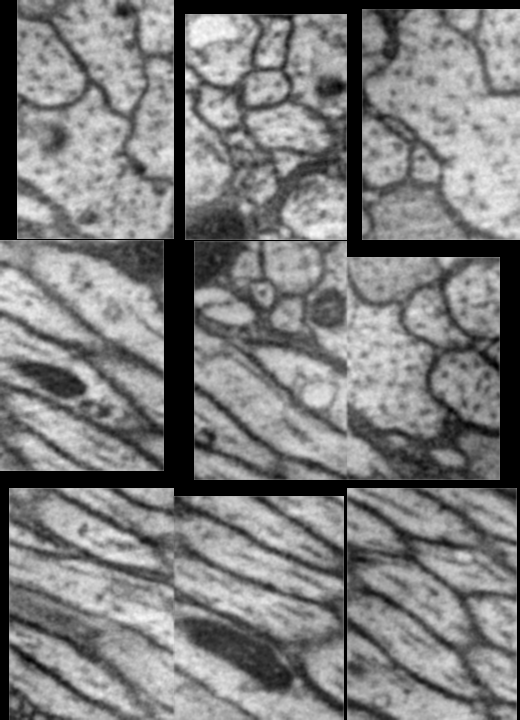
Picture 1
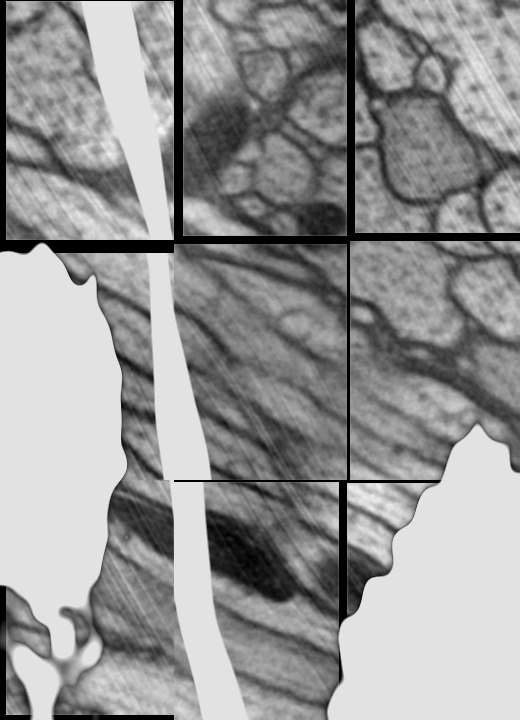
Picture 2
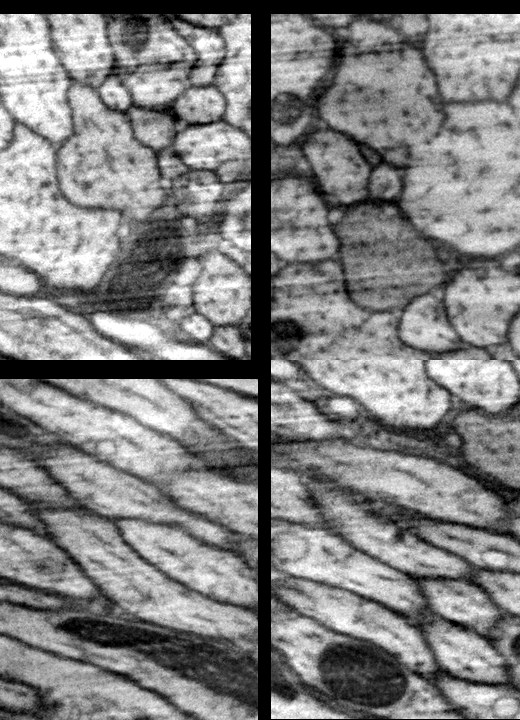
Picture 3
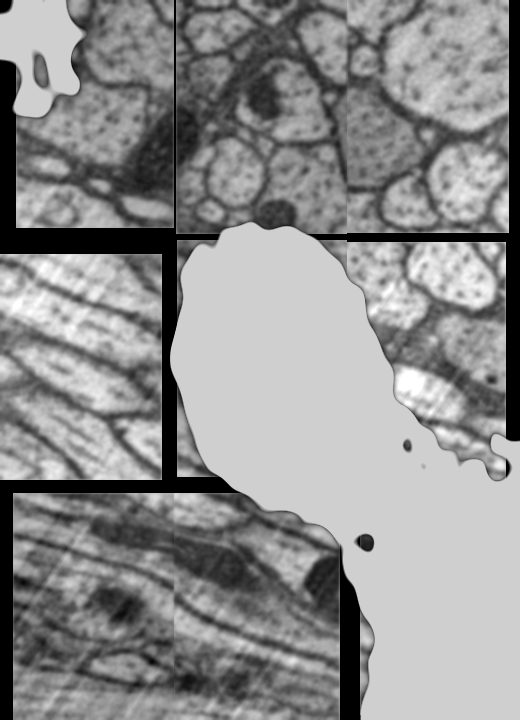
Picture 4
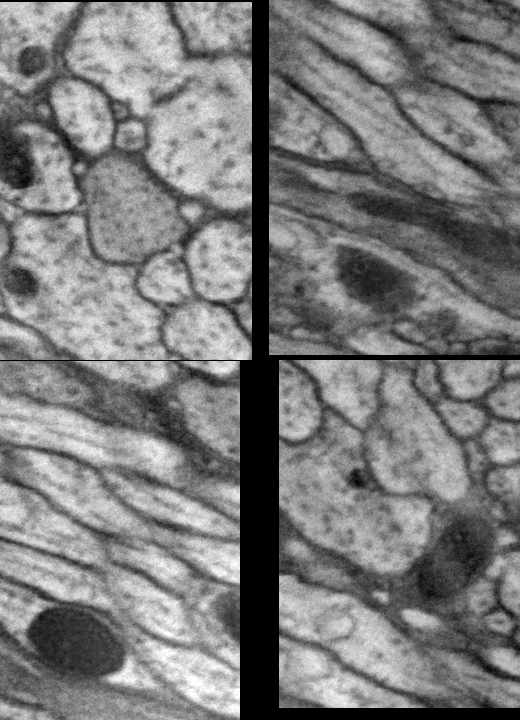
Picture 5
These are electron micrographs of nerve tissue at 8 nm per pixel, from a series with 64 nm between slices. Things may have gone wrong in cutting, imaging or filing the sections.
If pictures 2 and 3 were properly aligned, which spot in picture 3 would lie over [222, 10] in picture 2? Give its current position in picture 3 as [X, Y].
[148, 137]

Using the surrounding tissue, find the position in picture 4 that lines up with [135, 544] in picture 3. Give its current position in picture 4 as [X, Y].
[137, 445]

